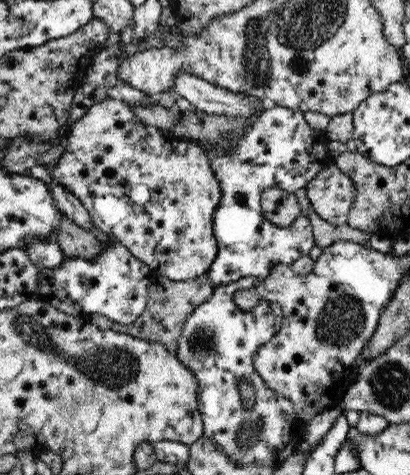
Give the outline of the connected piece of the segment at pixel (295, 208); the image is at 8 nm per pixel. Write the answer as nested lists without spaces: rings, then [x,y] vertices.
[[[280,188],[262,192],[262,216],[279,228],[289,228],[302,216],[295,193]]]

